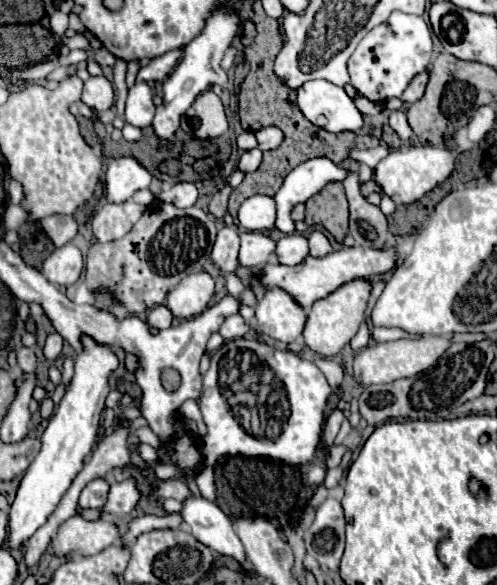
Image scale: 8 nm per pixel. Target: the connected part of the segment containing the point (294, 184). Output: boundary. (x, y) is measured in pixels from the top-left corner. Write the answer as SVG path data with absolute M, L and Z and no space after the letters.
M312 158L296 166L286 178L282 188L278 190L276 206L278 206L278 218L276 228L282 232L296 232L294 220L290 218L292 208L298 202L306 202L310 196L314 196L318 190L322 190L328 182L344 182L348 176L348 170L340 168L328 158Z

